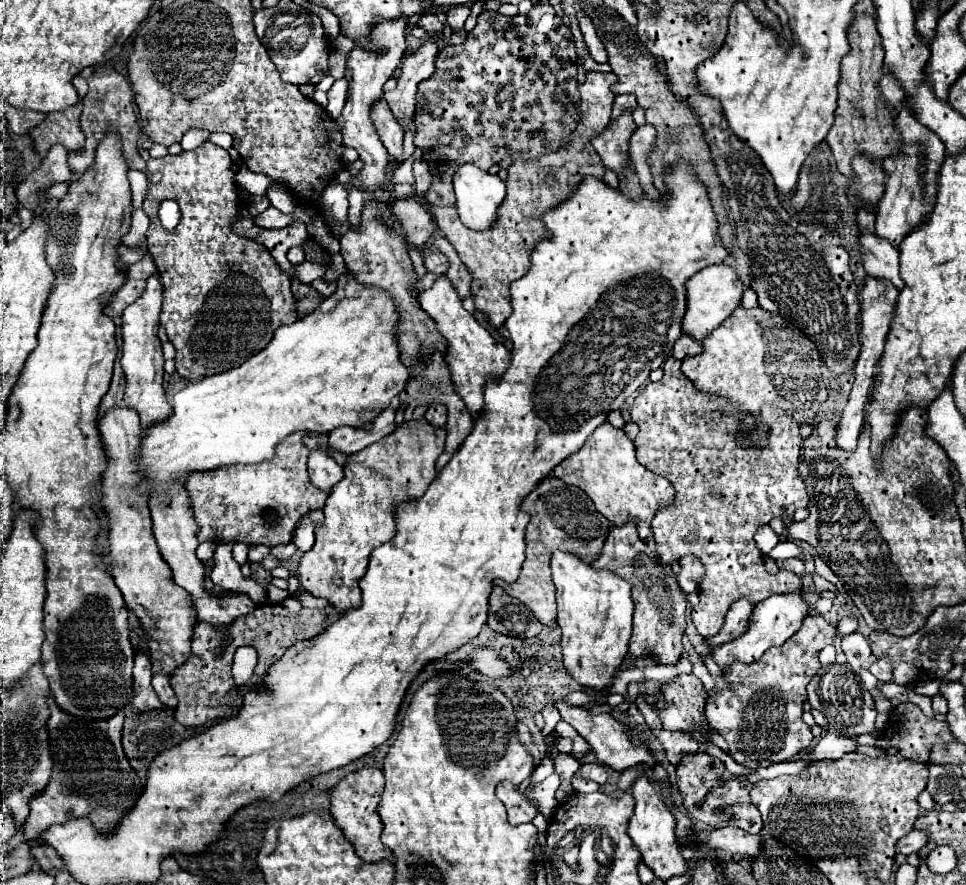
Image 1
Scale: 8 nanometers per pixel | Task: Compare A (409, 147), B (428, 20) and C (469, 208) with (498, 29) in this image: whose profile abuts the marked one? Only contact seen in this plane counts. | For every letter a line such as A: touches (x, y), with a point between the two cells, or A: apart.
A: touches (415, 136)
B: apart
C: touches (452, 175)

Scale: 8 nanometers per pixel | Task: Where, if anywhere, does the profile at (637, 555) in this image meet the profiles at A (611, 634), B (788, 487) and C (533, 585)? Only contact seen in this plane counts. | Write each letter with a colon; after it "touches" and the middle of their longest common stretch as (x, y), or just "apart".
A: touches (631, 597)
B: touches (658, 557)
C: touches (603, 544)

